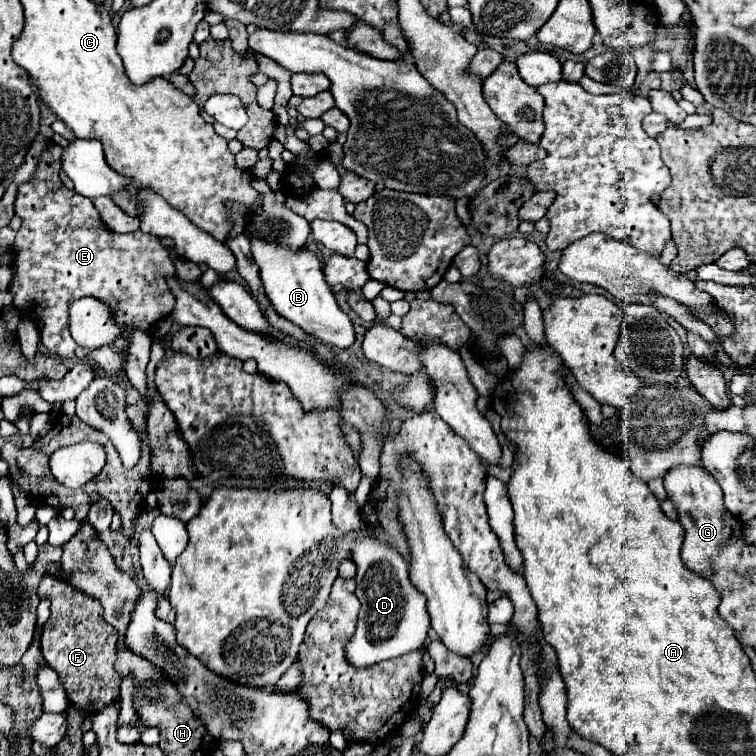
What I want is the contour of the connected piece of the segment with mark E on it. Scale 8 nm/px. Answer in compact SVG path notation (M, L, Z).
M49 142L47 148L39 156L35 174L27 182L19 184L15 212L23 220L23 224L15 238L17 252L15 252L13 266L17 270L17 278L9 288L15 294L13 304L29 306L29 310L33 312L33 320L39 322L37 330L41 330L39 332L41 342L45 344L45 348L51 354L57 354L59 358L71 358L71 360L87 358L87 362L93 362L95 366L103 368L107 374L123 376L121 364L123 364L125 350L127 350L125 338L119 338L113 346L103 346L99 350L85 350L85 348L77 346L69 334L69 302L75 298L83 298L83 296L95 296L95 298L103 300L105 304L109 304L113 310L117 310L115 312L117 322L123 322L127 326L137 326L137 328L149 332L149 328L157 320L167 316L175 304L175 298L169 292L167 282L165 282L167 274L175 274L173 254L169 250L165 250L155 236L143 234L141 230L131 232L131 234L111 232L101 222L101 218L89 198L83 198L75 190L69 190L63 186L63 182L59 178L59 168L51 170L51 154L61 154L61 146Z

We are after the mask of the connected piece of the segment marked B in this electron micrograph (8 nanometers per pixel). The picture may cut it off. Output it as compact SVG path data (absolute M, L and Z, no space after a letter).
M249 236L249 240L251 240L253 258L261 270L263 288L265 288L267 298L273 304L273 308L283 318L297 324L301 330L319 338L321 342L341 348L341 350L349 348L355 342L353 324L351 324L349 316L337 306L333 292L323 278L321 264L315 258L315 254L309 252L307 248L291 252L285 246L273 246L271 242L263 242L255 236Z

